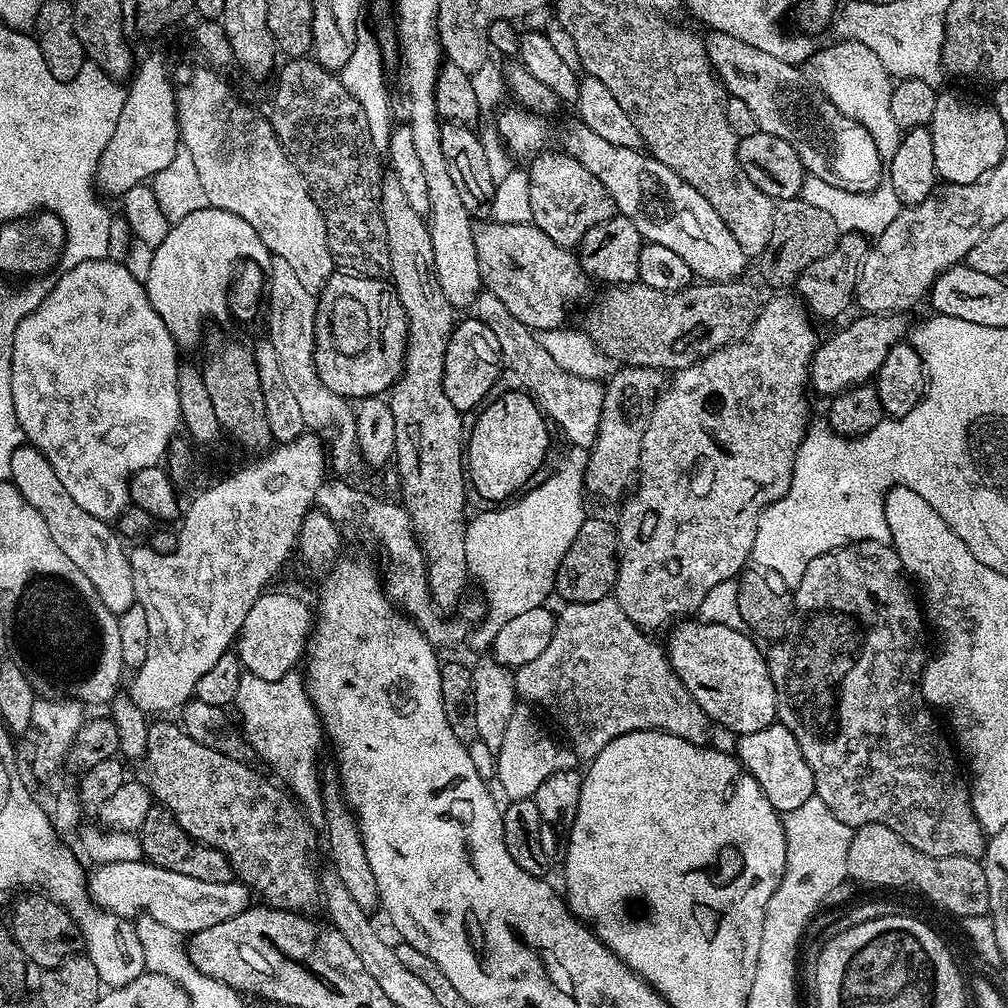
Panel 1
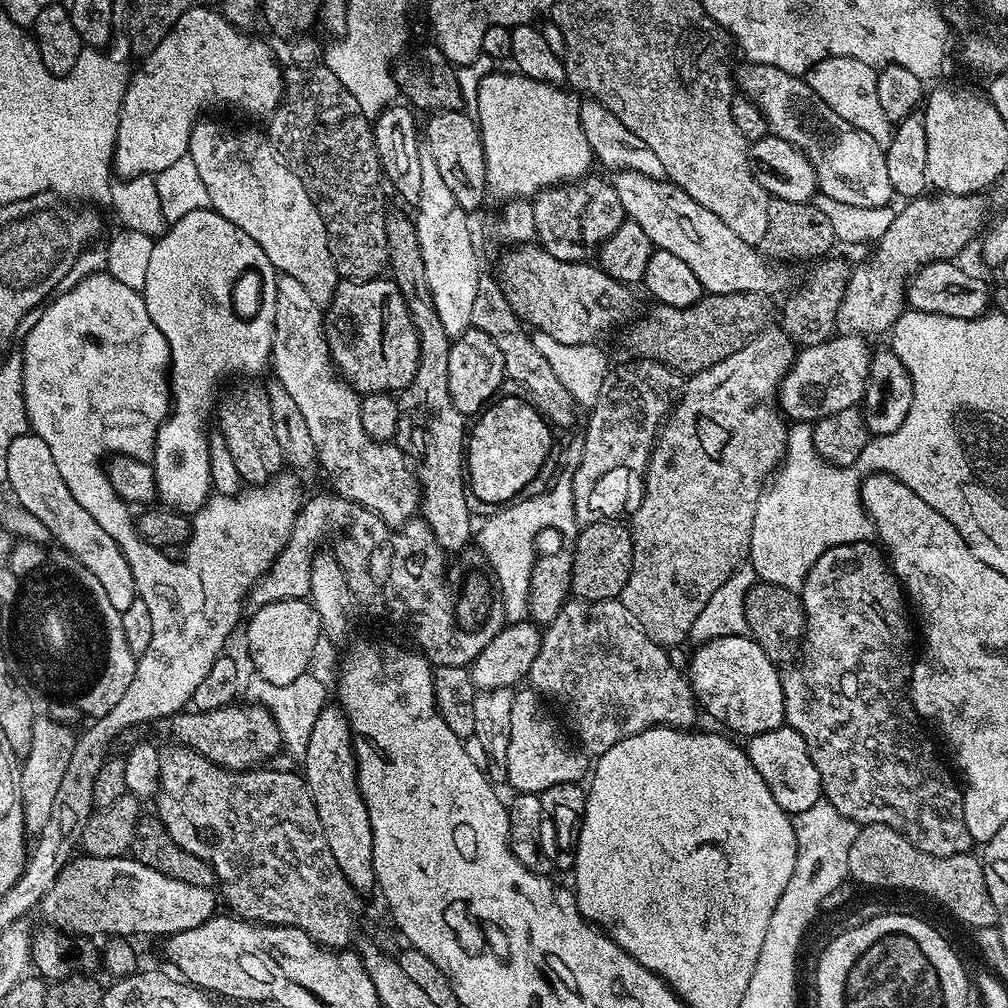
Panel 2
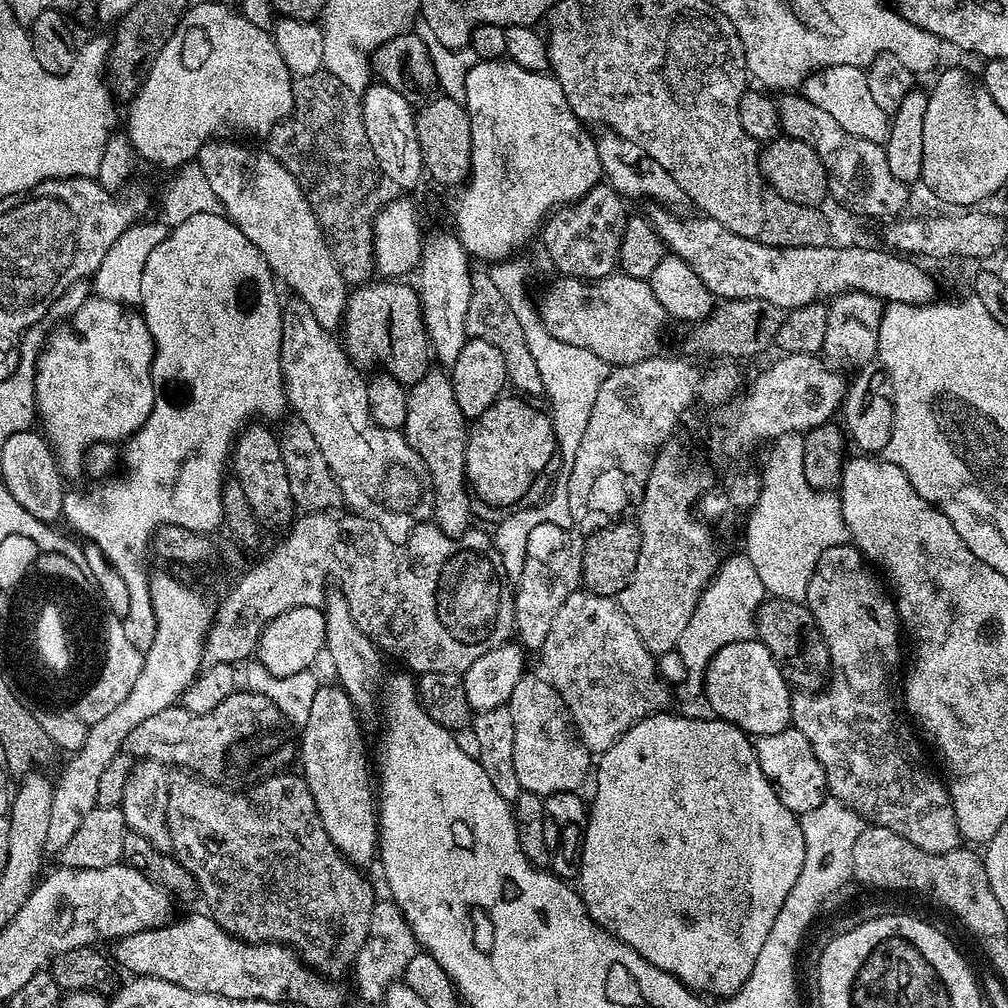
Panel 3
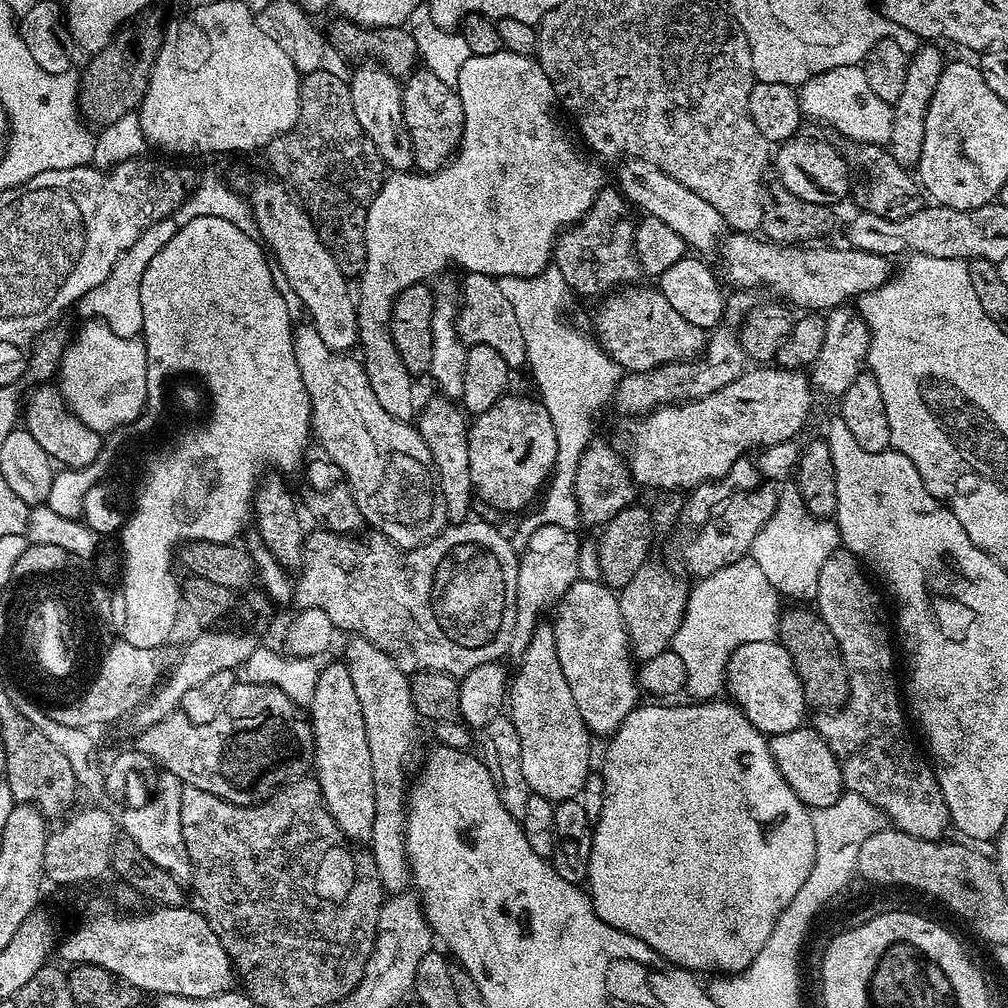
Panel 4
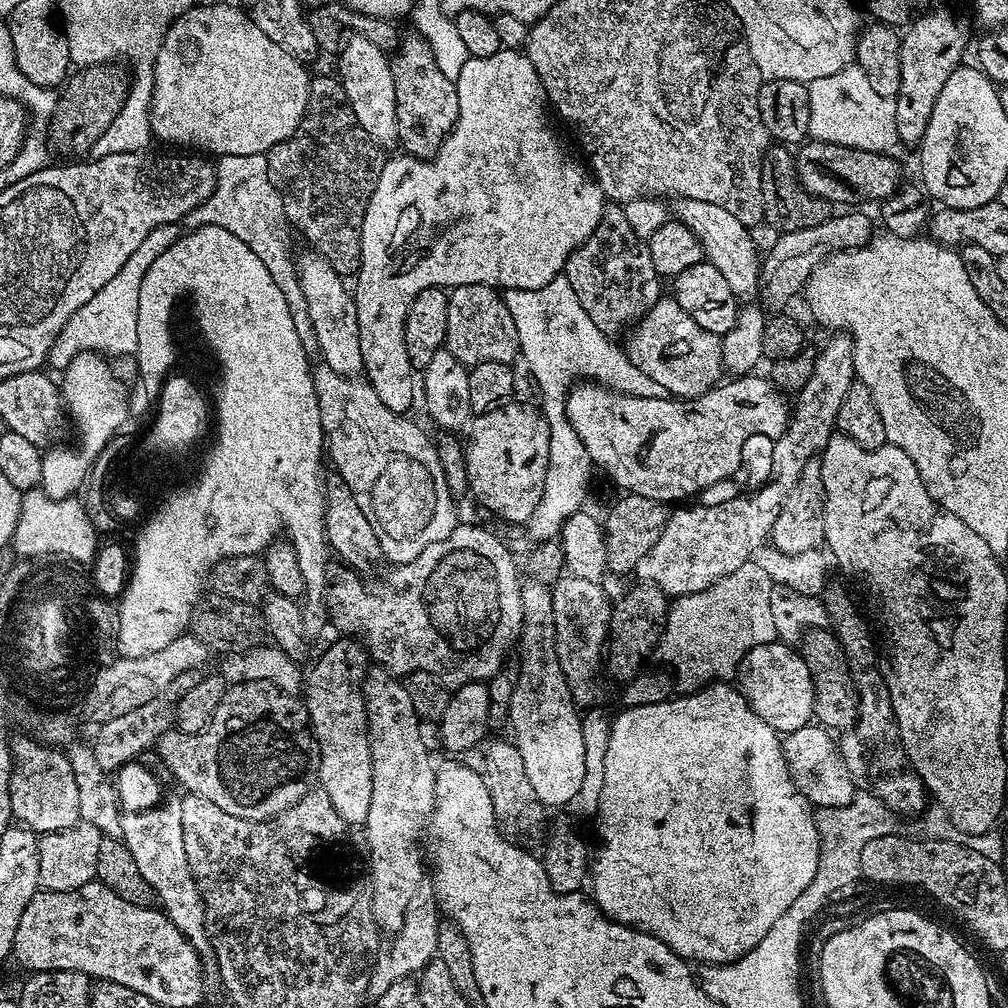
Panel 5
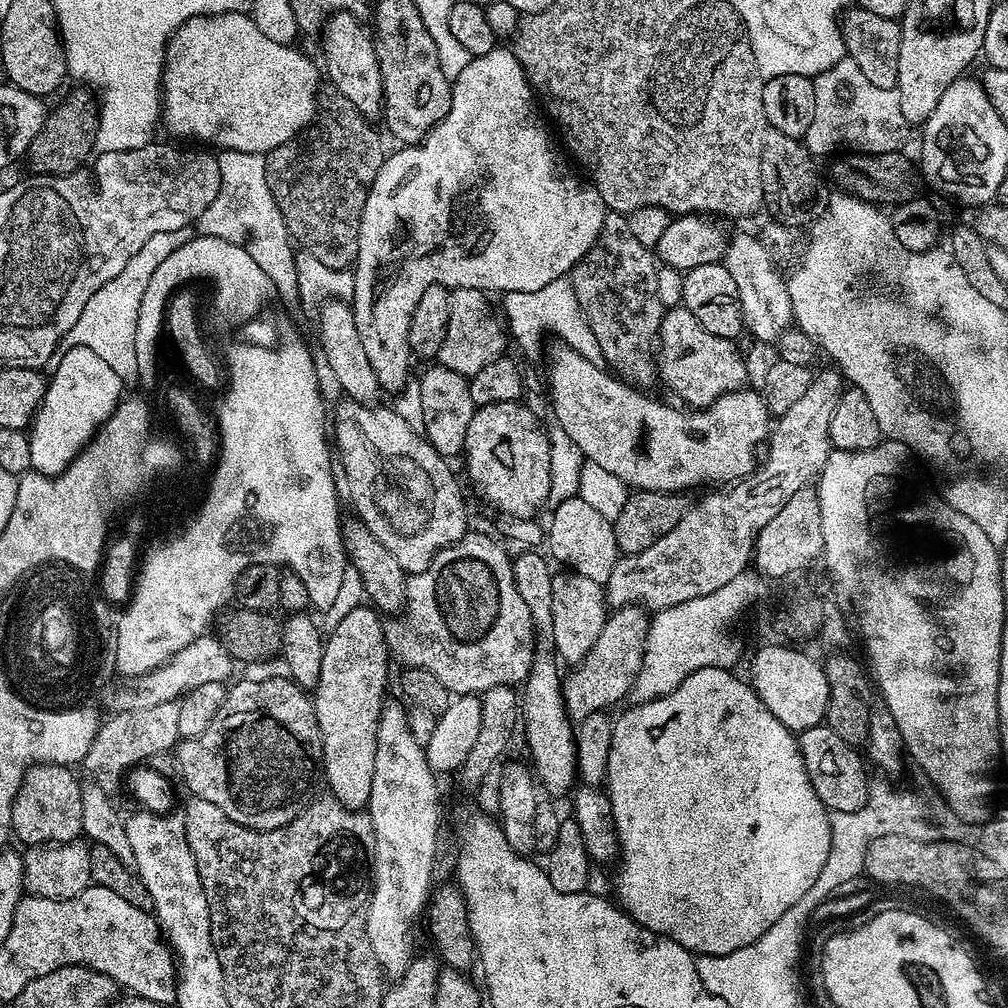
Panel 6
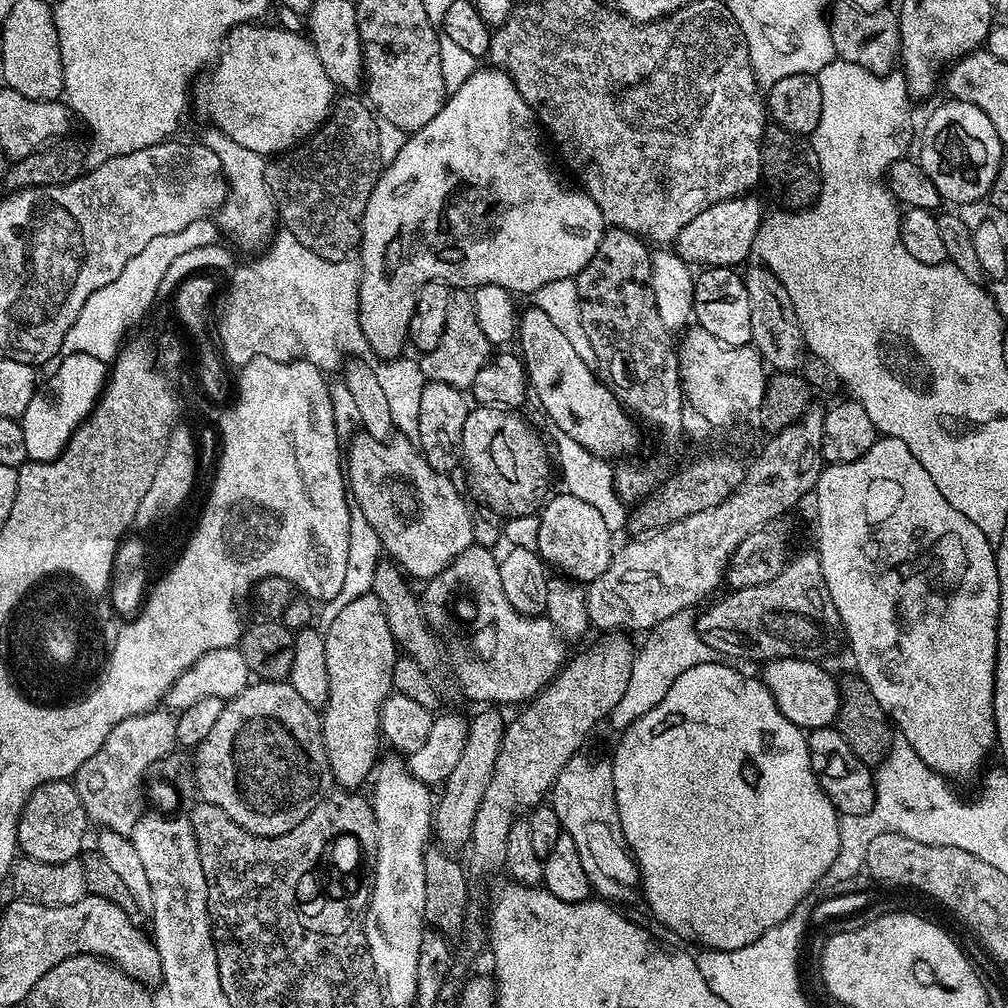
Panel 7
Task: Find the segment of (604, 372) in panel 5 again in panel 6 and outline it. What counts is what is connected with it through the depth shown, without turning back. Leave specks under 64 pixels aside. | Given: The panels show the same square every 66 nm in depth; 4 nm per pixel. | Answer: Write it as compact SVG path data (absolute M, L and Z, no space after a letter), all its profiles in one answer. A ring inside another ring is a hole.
M568 276L550 282L550 286L542 286L542 290L507 293L503 300L502 316L513 341L516 339L520 344L540 344L544 340L544 331L553 332L557 341L578 350L582 358L594 361L601 359L598 338L594 338L594 330L590 330L578 306L578 298L574 294L574 286Z

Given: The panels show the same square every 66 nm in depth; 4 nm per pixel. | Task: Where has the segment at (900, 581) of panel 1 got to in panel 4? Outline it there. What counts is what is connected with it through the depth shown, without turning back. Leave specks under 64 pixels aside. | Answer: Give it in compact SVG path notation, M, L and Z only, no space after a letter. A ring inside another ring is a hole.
M838 550L834 554L830 554L830 558L826 558L826 562L822 562L822 570L818 570L818 586L816 587L816 595L814 597L815 611L820 613L822 622L826 622L826 626L830 626L830 634L834 634L834 642L838 642L838 650L842 654L842 662L846 666L848 671L848 700L835 710L825 711L823 714L814 721L814 727L824 741L827 742L830 750L838 766L842 772L842 778L844 779L844 786L847 791L858 794L862 798L866 798L866 802L870 802L876 807L877 810L890 821L891 827L910 834L914 838L922 838L923 840L939 840L945 834L944 831L949 831L950 821L948 818L948 807L946 802L942 798L942 790L938 786L936 781L935 771L927 759L916 749L916 744L912 741L912 736L908 733L909 721L906 719L906 708L902 703L902 688L896 685L896 668L892 665L892 648L888 645L888 628L884 625L884 620L880 617L880 600L872 593L873 581L867 580L864 577L865 569L862 567L859 560L847 550Z

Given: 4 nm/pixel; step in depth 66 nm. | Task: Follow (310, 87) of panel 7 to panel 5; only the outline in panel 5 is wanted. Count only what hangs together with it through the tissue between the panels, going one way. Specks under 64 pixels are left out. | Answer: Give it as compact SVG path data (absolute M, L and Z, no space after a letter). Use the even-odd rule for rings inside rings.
M197 3L195 8L186 10L177 20L168 27L168 33L160 43L160 49L156 55L156 67L154 68L154 90L152 91L152 135L157 141L165 140L168 144L181 144L184 150L199 150L204 154L211 154L219 158L224 155L262 155L270 151L278 142L290 138L294 130L304 117L304 111L308 105L308 86L310 83L309 70L303 63L296 61L277 43L266 38L262 31L252 20L247 11L235 8L232 4L204 4Z

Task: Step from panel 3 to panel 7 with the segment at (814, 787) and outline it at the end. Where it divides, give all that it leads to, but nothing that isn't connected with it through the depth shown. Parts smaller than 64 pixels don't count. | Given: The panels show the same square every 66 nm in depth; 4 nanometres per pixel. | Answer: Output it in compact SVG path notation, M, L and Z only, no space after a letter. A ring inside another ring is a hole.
M814 728L807 733L810 750L810 766L822 786L822 790L830 798L841 816L857 816L866 814L876 801L876 778L873 769L854 754L850 742L842 738L839 728Z

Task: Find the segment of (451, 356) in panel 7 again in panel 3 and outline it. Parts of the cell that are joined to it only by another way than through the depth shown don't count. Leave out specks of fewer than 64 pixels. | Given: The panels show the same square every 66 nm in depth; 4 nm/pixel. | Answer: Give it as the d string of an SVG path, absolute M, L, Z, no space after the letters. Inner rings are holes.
M486 270L473 271L469 309L466 312L466 326L471 339L488 341L498 347L503 361L507 364L507 376L511 387L518 388L522 391L519 393L529 397L545 393L544 382L537 372L537 363L526 343L526 334L522 331L522 322L515 317L510 302L506 301L506 296L491 280Z

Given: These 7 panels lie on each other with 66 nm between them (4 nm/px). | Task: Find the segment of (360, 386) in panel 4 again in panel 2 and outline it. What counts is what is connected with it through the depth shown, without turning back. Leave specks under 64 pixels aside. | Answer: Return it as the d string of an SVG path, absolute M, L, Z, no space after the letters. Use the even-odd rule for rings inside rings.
M281 275L276 282L276 313L274 314L274 342L272 343L272 358L270 361L271 371L274 378L279 381L282 386L286 386L286 390L290 393L290 398L294 398L294 403L302 409L302 415L306 421L306 427L310 429L310 438L314 438L314 446L316 447L316 459L319 467L324 467L324 472L328 475L328 480L332 483L331 491L338 496L345 496L348 500L353 500L356 504L360 504L363 508L368 508L374 514L378 514L378 518L382 518L387 524L399 526L405 524L407 520L413 519L417 515L420 507L420 478L417 469L414 467L413 461L410 459L407 451L399 443L385 442L383 440L375 440L373 436L369 436L366 426L362 426L362 410L360 402L361 393L357 392L339 372L336 371L336 363L332 361L330 354L330 346L328 339L324 333L324 314L325 309L318 302L314 302L310 298L309 293L295 278Z

